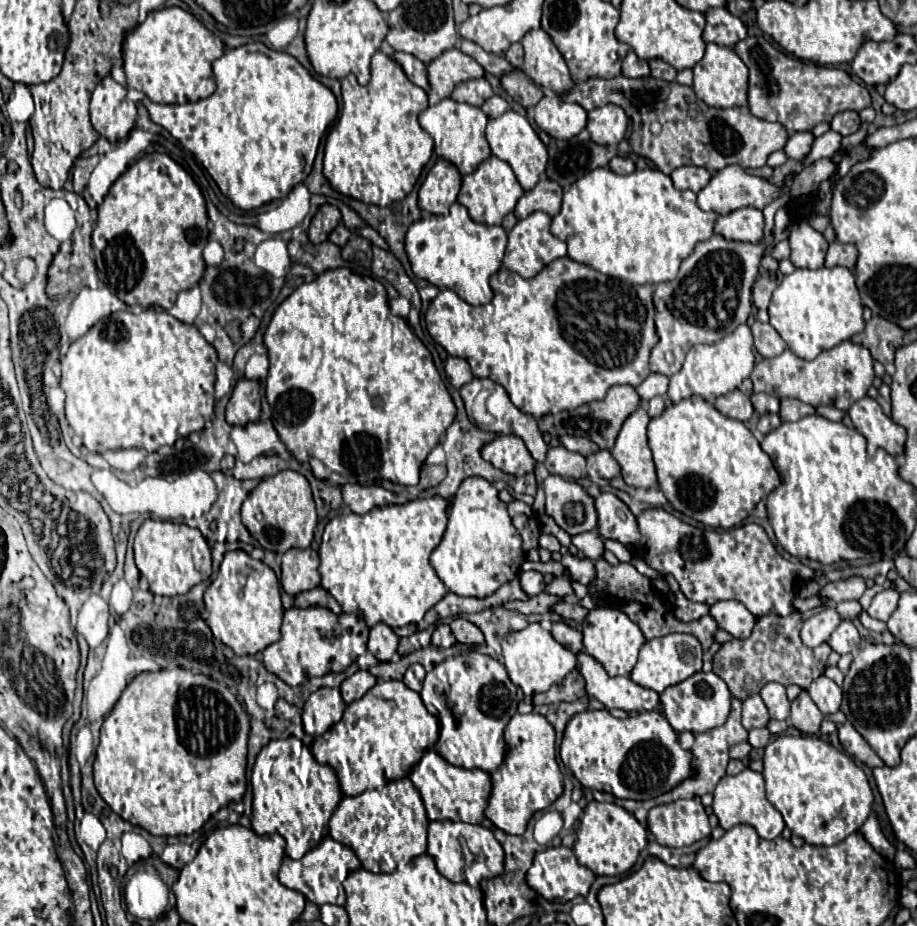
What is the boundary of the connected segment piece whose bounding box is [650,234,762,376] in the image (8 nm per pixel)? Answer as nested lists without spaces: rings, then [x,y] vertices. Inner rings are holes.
[[[714,234],[708,240],[698,242],[694,252],[682,260],[674,280],[656,284],[654,306],[658,344],[650,354],[650,372],[664,376],[676,374],[682,368],[690,346],[712,344],[746,322],[752,308],[752,284],[758,276],[760,260],[760,244],[726,240],[724,236]]]

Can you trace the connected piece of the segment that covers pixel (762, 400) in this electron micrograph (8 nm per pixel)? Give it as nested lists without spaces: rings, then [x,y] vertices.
[[[754,392],[754,394],[750,394],[750,400],[752,400],[754,410],[760,412],[760,414],[778,412],[778,398],[774,398],[774,396],[770,396],[770,394],[764,394],[764,392],[756,394],[756,392]]]

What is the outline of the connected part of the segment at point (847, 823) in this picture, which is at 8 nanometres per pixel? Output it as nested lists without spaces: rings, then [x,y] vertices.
[[[778,736],[764,750],[764,780],[766,780],[766,798],[776,806],[776,810],[784,816],[786,826],[794,836],[804,838],[808,844],[816,846],[834,846],[842,842],[846,836],[858,832],[866,818],[872,812],[872,788],[866,780],[862,768],[854,764],[854,760],[836,750],[830,742],[820,736]]]

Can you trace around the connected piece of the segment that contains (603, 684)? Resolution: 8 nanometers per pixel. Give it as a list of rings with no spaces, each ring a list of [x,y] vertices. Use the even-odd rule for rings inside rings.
[[[584,650],[576,654],[578,670],[586,682],[586,694],[600,700],[608,710],[622,708],[626,712],[630,710],[660,710],[658,708],[658,694],[654,690],[646,690],[638,684],[634,684],[626,676],[608,676],[604,666],[594,660]]]

